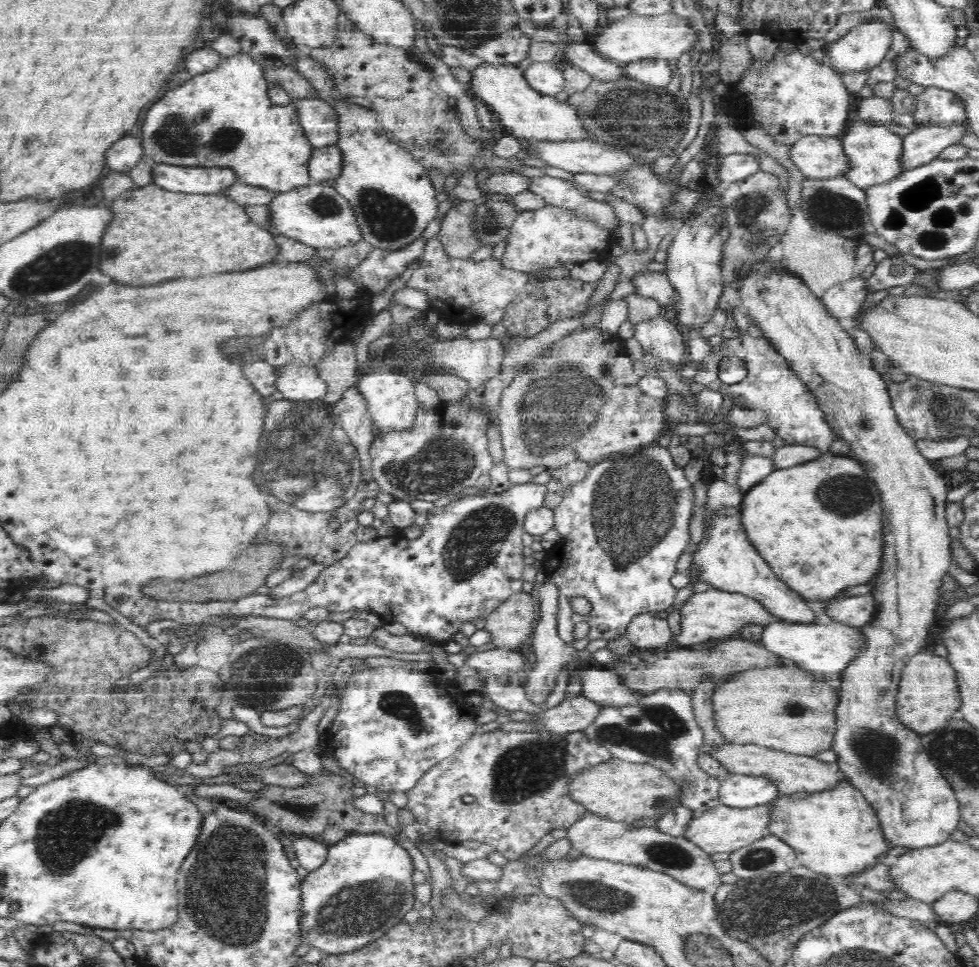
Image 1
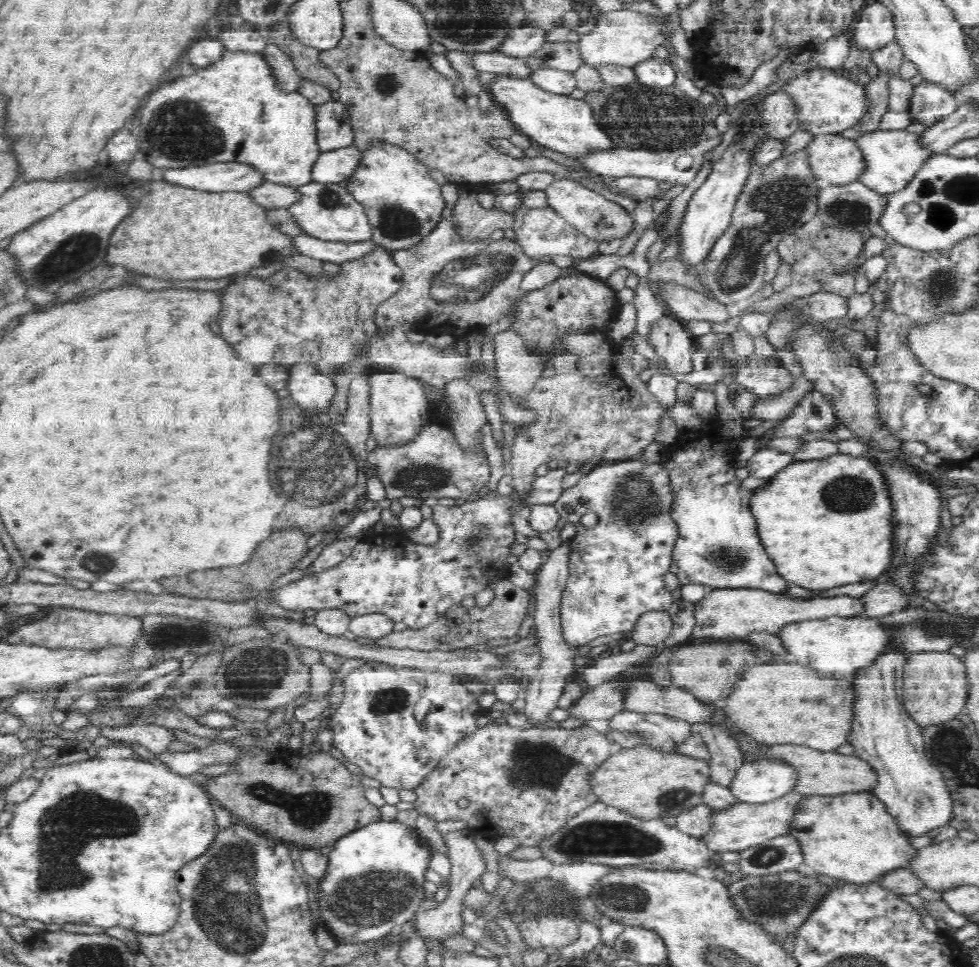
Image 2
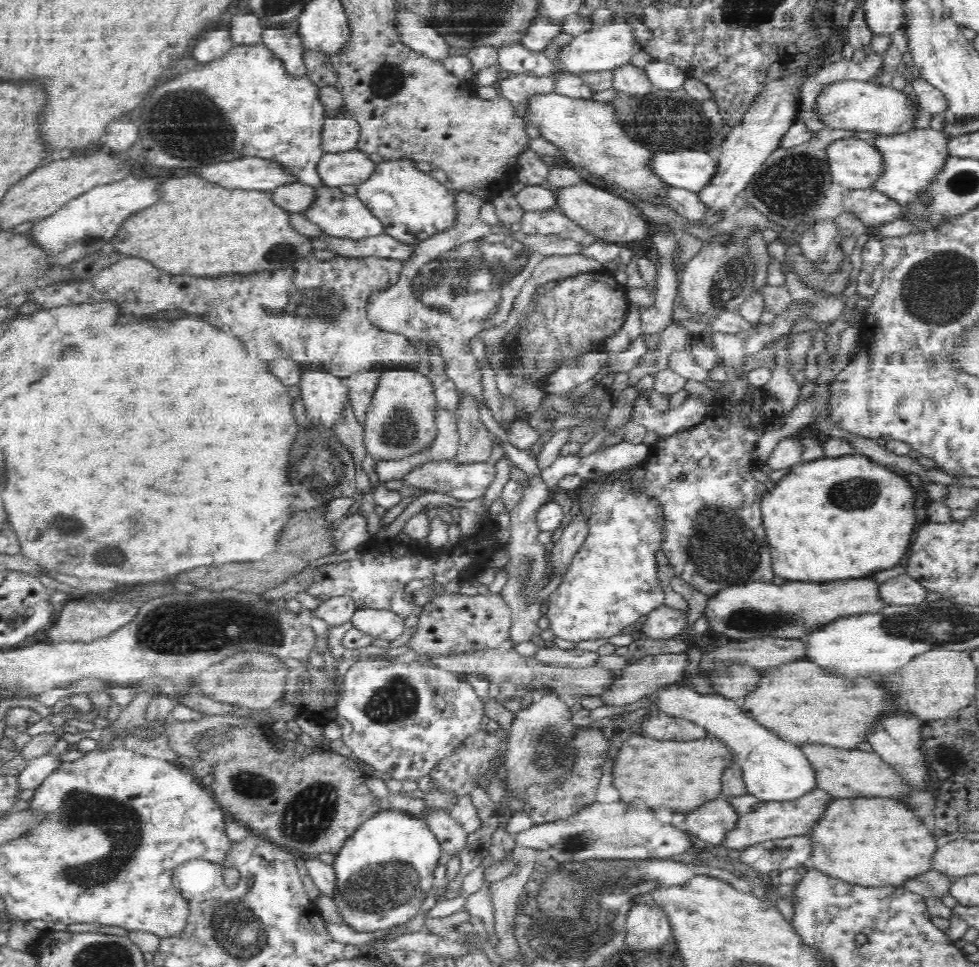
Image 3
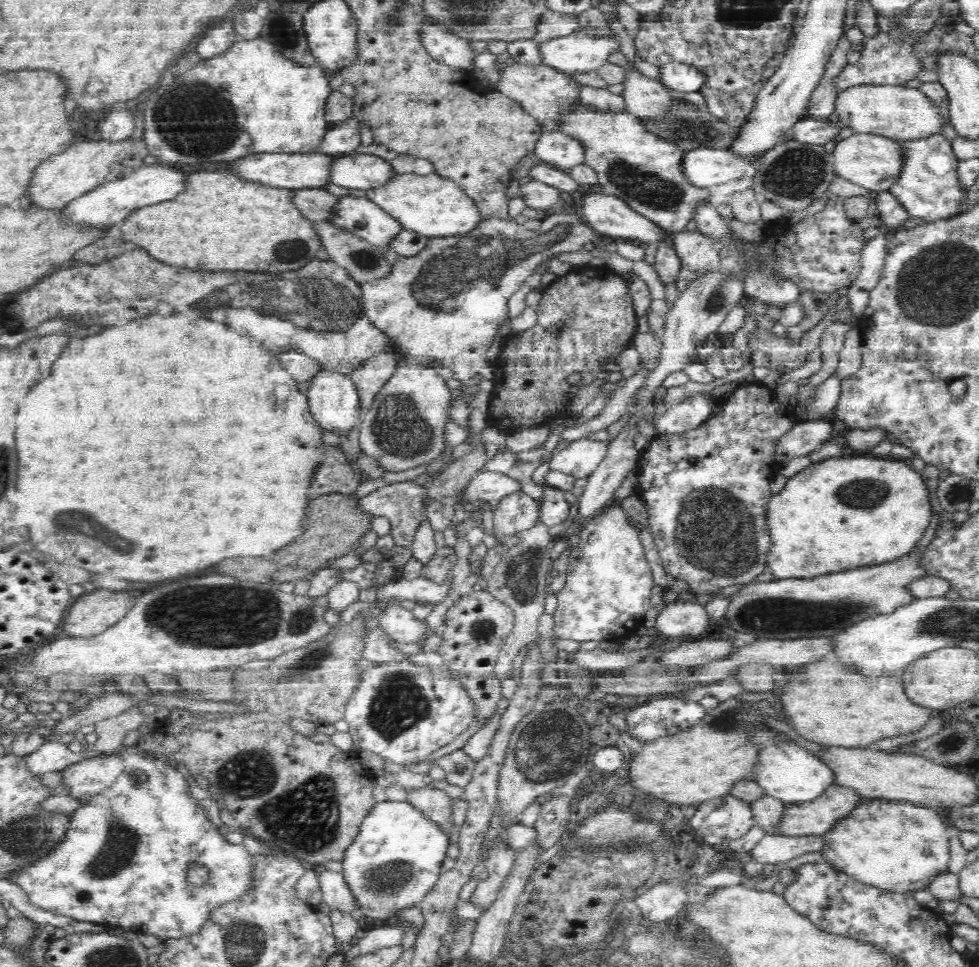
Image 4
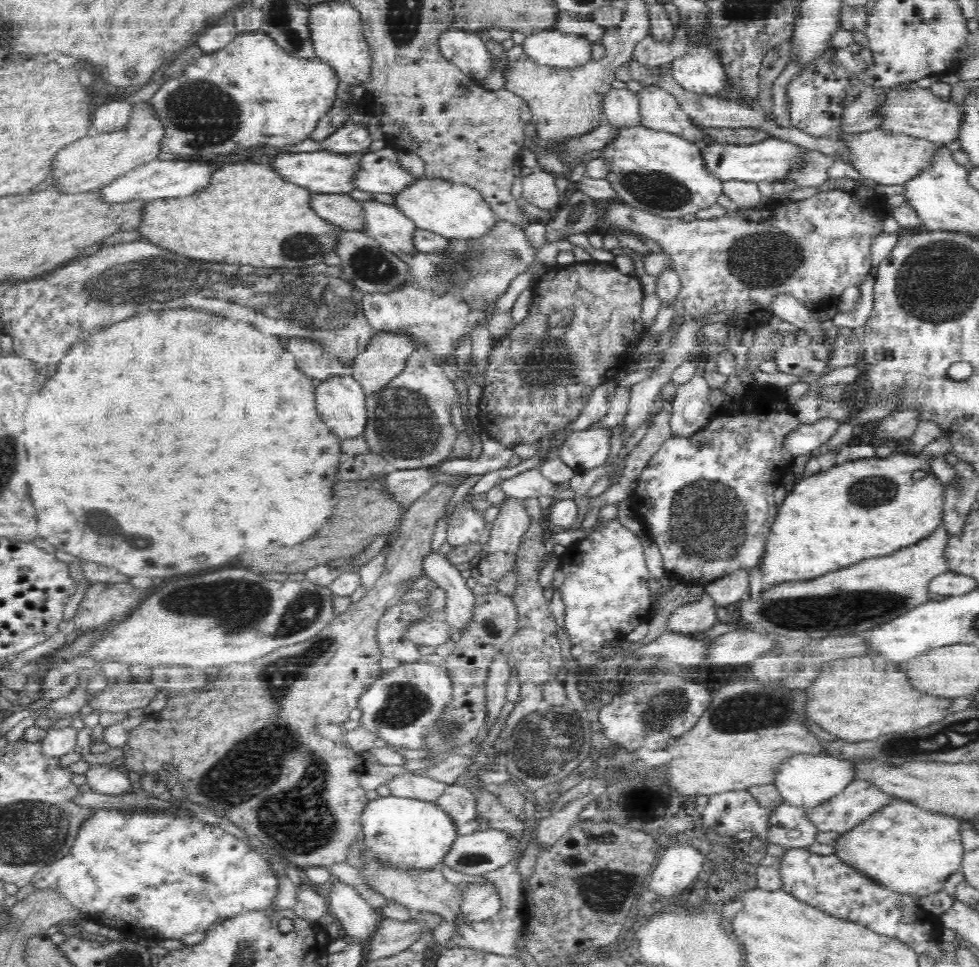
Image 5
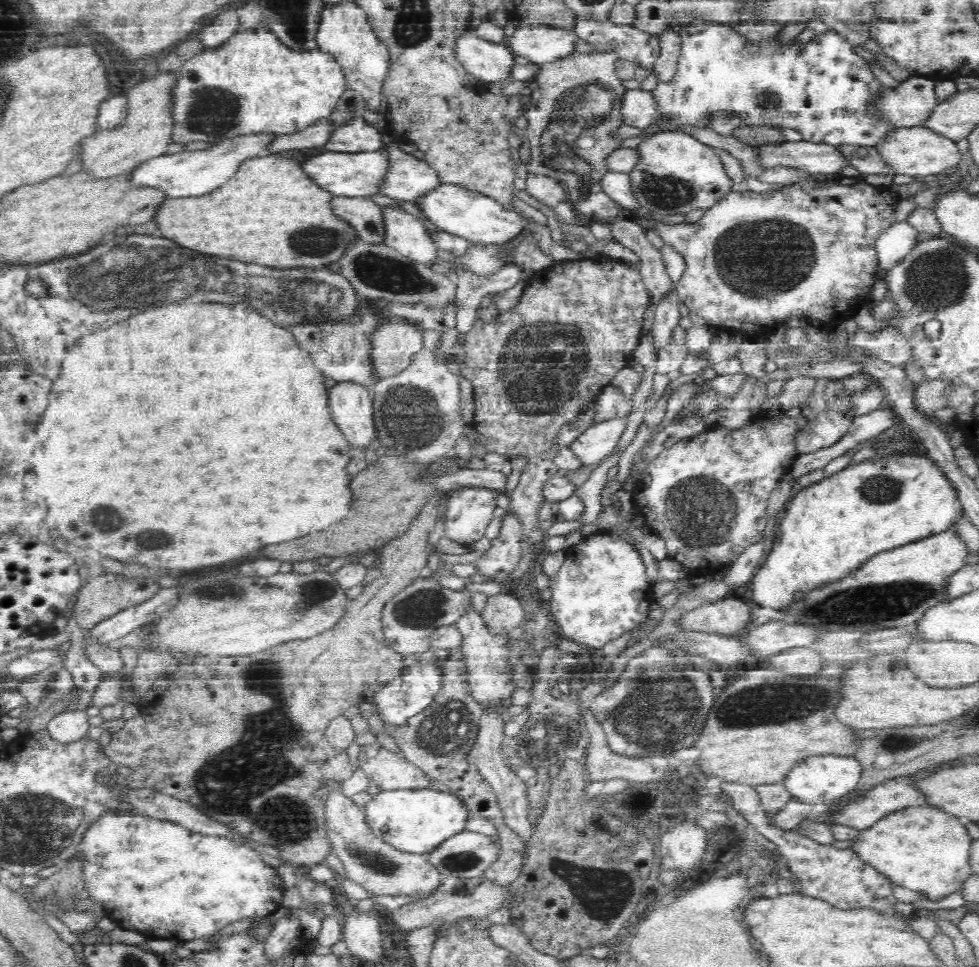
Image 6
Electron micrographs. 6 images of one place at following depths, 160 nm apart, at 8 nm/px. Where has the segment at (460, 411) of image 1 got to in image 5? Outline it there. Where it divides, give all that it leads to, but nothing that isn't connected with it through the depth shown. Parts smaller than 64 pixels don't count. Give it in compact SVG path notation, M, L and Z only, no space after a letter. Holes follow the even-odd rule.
M540 468L530 469L513 476L510 479L501 480L500 488L505 496L516 499L534 498L540 496L556 497L560 493L560 482L550 480L542 474Z

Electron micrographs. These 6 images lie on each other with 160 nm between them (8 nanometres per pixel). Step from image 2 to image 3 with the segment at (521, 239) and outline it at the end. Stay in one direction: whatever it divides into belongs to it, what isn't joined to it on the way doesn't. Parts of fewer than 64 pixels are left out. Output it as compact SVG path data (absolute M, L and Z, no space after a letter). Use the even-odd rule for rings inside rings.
M548 209L538 212L525 212L518 227L526 234L569 236L574 240L580 240L586 247L598 240L596 235L586 228L582 228L577 222L570 220L562 210Z

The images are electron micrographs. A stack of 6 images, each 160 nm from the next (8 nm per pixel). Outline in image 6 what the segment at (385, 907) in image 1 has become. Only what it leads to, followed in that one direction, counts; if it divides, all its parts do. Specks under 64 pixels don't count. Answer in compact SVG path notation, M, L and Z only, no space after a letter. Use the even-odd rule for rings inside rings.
M396 788L381 790L365 806L365 817L370 828L390 845L415 854L425 854L444 840L462 832L470 814L465 802L447 790Z

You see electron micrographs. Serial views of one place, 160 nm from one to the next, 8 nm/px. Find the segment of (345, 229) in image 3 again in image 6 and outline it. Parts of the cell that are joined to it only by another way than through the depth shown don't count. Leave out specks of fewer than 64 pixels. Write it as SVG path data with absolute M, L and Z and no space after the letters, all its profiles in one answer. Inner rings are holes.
M385 207L384 214L386 225L386 238L384 244L395 248L400 254L425 265L432 266L441 262L437 253L440 249L439 246L433 239L432 233L424 227L424 223L422 223L418 217L405 212L402 209L388 207Z

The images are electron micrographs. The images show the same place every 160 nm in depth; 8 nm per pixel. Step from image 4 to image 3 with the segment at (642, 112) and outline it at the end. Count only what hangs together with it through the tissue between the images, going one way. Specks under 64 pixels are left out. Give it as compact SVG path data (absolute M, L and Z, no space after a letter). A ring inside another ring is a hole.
M628 63L613 69L613 86L628 96L644 98L654 93L653 82L645 69Z

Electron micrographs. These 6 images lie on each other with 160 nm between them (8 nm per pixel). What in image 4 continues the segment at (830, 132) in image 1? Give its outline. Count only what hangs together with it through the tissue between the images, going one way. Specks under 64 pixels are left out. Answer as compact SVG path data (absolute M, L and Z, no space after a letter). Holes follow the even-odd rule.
M884 85L879 87L854 87L842 91L838 95L835 106L839 120L846 122L853 132L870 132L880 136L890 136L896 140L913 141L929 139L934 135L941 135L942 128L949 123L948 115L942 114L940 107L921 88L909 88L907 85Z

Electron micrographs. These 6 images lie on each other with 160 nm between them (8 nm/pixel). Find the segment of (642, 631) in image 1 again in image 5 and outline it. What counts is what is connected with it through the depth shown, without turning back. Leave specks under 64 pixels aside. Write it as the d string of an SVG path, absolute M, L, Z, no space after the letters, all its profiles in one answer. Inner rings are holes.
M704 596L702 602L692 602L689 605L681 605L669 618L666 626L670 631L682 634L702 634L709 628L720 623L716 617L716 606L712 602L712 597Z

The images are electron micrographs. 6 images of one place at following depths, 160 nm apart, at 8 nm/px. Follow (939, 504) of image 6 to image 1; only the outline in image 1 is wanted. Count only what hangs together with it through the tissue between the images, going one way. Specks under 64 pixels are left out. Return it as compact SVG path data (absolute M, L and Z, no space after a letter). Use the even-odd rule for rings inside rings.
M826 452L822 453L820 458L797 464L796 466L776 469L772 474L766 476L764 480L761 480L756 486L753 486L747 491L744 494L741 504L742 514L746 516L744 519L744 522L746 522L745 530L746 532L750 532L750 540L754 542L754 546L758 548L758 552L766 558L766 562L774 568L774 574L776 574L780 580L784 580L792 590L796 590L805 600L824 601L828 598L837 598L848 586L852 587L856 586L856 584L866 584L881 571L885 551L883 539L884 508L882 507L882 498L877 489L876 482L866 474L864 465L860 464L854 457L850 457L848 454L842 455ZM804 564L810 564L810 566L812 566L812 572L810 572L810 574L804 574L804 572L802 572L802 566L804 566Z

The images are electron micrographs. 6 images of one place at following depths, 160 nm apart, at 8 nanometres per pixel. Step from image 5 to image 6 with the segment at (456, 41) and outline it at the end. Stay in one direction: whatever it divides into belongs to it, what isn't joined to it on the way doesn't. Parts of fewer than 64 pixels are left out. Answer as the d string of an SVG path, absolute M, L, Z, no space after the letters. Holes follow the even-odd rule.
M474 33L457 40L457 57L467 74L477 76L489 85L507 78L512 80L512 70L516 66L514 52L505 40L489 42Z

